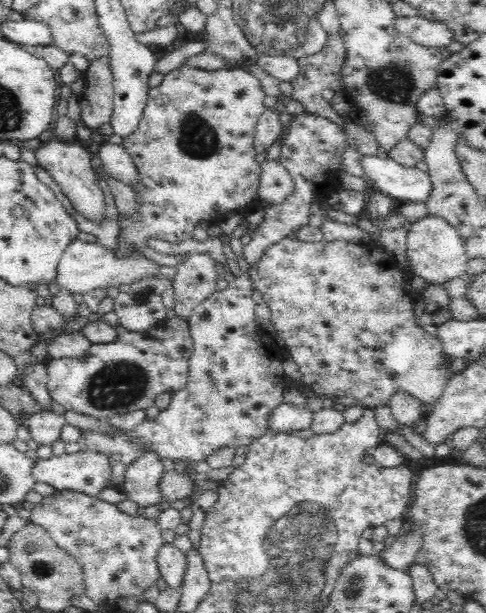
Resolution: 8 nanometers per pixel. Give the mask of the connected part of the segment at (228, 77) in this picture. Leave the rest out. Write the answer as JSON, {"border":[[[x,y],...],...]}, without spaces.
{"border":[[[183,65],[165,73],[163,83],[148,91],[138,128],[121,141],[139,172],[139,187],[133,188],[139,207],[133,215],[118,217],[120,236],[115,254],[119,258],[143,256],[141,249],[151,237],[179,243],[193,238],[195,227],[203,221],[217,224],[228,214],[260,204],[257,191],[262,169],[255,150],[255,129],[259,117],[266,111],[265,96],[261,82],[239,67],[207,71]]]}

